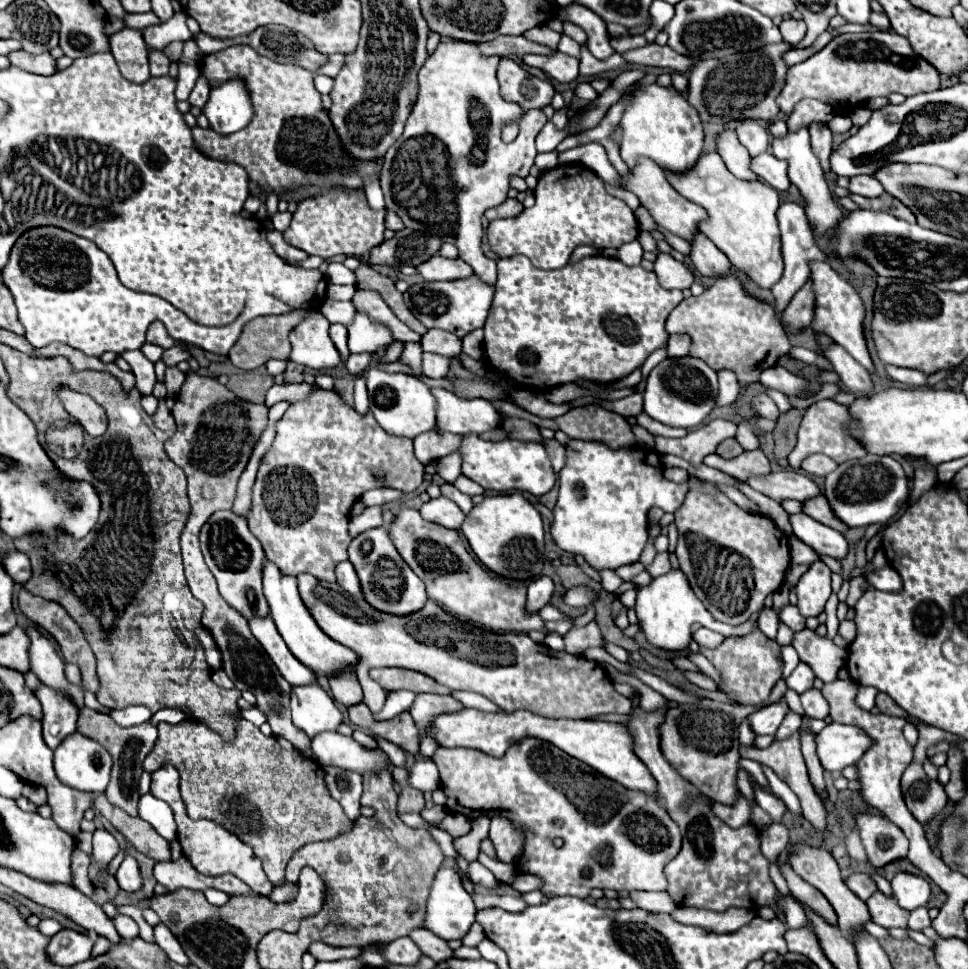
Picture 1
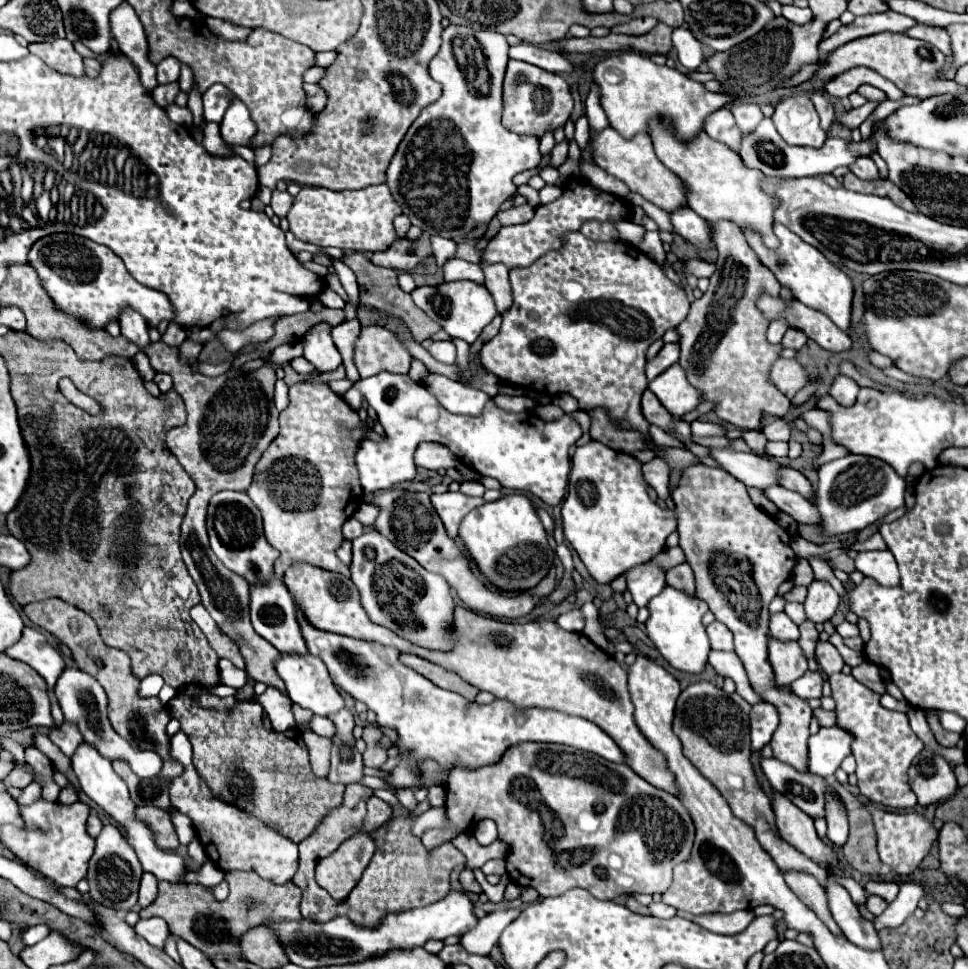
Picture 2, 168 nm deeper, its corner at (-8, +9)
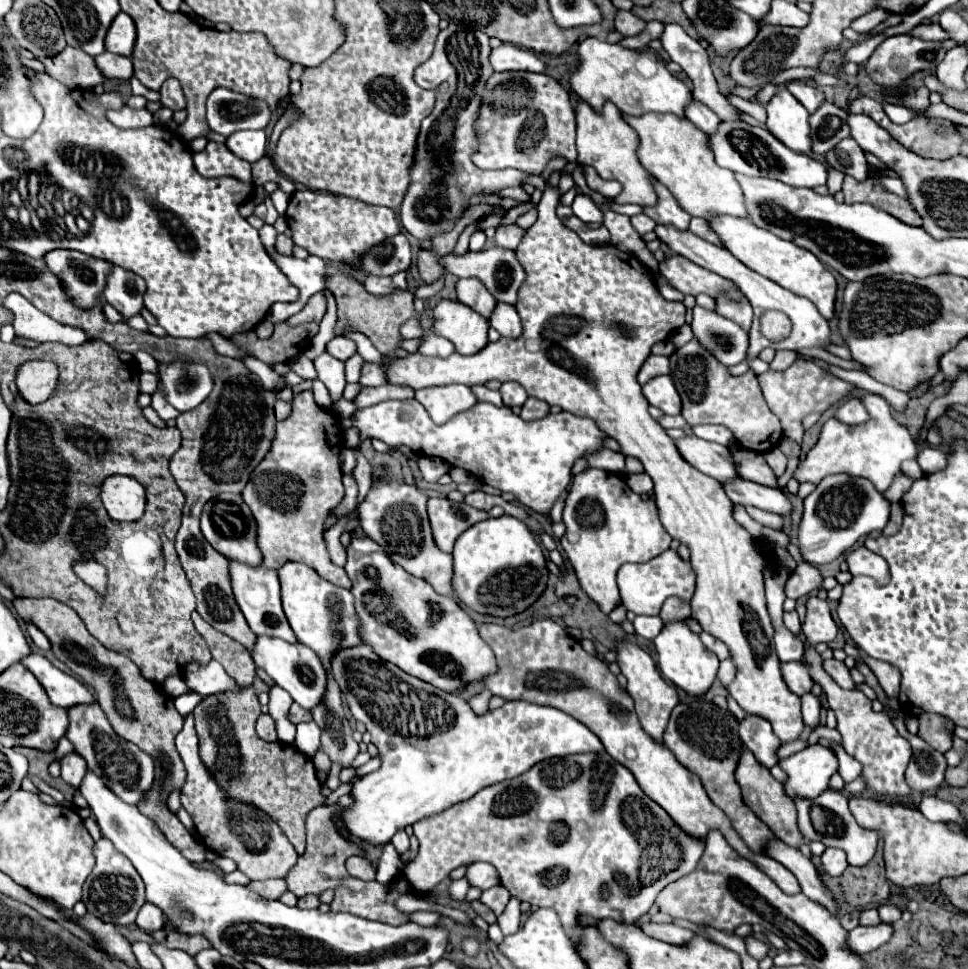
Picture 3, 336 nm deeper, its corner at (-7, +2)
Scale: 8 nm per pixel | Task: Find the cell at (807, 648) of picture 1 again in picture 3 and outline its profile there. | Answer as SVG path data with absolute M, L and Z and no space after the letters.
M831 658L831 660L825 660L823 664L825 664L827 674L831 674L831 678L833 678L841 688L845 688L845 690L855 690L855 688L857 688L857 684L853 682L853 678L851 678L851 674L849 674L849 668L847 668L843 662Z

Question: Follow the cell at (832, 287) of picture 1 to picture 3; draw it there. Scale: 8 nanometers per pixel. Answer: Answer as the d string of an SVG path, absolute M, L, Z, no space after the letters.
M721 214L721 216L713 216L709 220L709 226L719 236L723 248L727 248L747 268L777 282L785 290L791 290L793 294L799 294L799 296L811 300L823 318L827 318L827 320L833 318L837 282L835 282L833 274L825 270L825 266L819 262L819 258L815 258L815 254L811 254L809 250L803 250L801 246L795 246L787 240L781 240L763 228L757 228L747 218L735 218L735 216Z

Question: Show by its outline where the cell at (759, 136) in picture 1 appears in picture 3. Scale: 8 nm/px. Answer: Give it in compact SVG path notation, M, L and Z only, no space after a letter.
M665 24L665 30L661 34L661 46L663 50L669 54L669 58L673 62L677 62L683 72L691 78L693 82L693 98L699 98L699 102L711 106L711 110L715 110L715 114L723 120L723 118L739 118L737 110L727 102L727 98L717 90L717 82L713 78L713 72L711 72L711 66L709 66L709 56L707 56L707 50L701 42L693 40L689 34L685 34L685 30L679 26L679 24Z

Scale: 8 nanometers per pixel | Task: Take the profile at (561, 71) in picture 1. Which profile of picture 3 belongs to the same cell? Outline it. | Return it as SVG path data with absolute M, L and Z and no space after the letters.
M501 44L499 48L491 50L489 56L491 68L495 72L509 72L509 70L527 70L527 72L545 72L545 64L537 58L535 52L523 50L511 44Z

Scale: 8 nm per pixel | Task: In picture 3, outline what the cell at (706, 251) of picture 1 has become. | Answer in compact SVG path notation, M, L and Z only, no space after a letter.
M651 178L653 188L657 192L657 202L655 206L645 206L643 214L647 214L649 218L653 218L657 224L673 224L679 230L687 230L691 216L679 206L679 202L671 196L671 192L655 178Z

